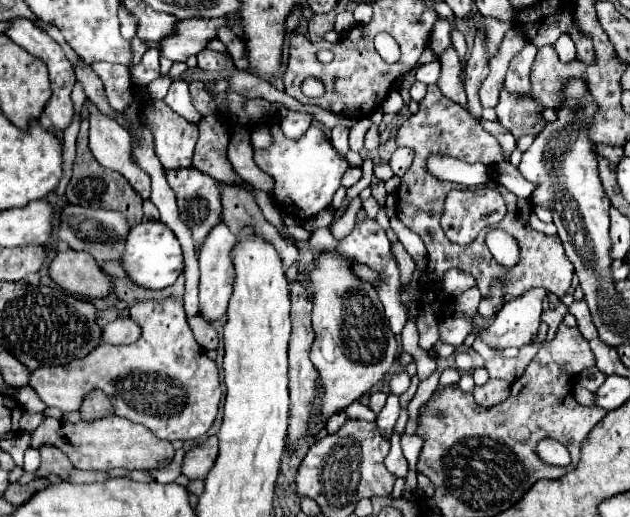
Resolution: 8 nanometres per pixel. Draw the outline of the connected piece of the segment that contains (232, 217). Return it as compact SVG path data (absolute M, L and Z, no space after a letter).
M225 185L221 193L221 201L223 201L223 219L229 225L233 235L239 235L243 227L251 227L255 235L263 237L277 249L285 271L297 261L297 249L289 245L285 239L281 239L277 229L265 221L261 209L257 207L249 191Z

